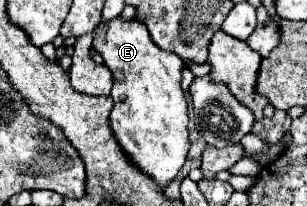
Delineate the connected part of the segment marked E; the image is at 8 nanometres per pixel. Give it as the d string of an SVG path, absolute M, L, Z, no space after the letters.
M116 16L108 22L100 22L92 34L94 34L92 48L104 58L104 64L110 68L110 72L114 76L114 86L112 86L112 94L110 94L114 100L114 108L110 112L110 122L112 122L112 130L118 138L118 144L124 146L124 152L136 162L136 166L142 168L142 172L154 176L158 186L164 188L184 166L186 156L188 156L188 146L190 146L188 144L186 100L184 100L182 88L180 88L184 62L174 52L154 46L154 40L150 38L146 26L142 26L142 22L136 18L126 20L122 16Z

